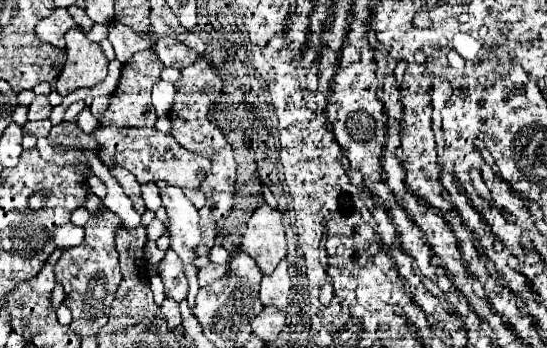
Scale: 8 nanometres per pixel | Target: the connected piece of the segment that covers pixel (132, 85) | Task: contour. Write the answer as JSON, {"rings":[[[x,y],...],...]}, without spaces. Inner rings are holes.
{"rings":[[[152,49],[146,51],[138,51],[134,53],[124,65],[122,65],[122,75],[118,81],[116,91],[112,93],[110,105],[108,109],[102,113],[102,117],[98,119],[102,127],[108,125],[118,125],[118,127],[154,127],[156,125],[156,111],[152,107],[150,95],[152,95],[152,87],[154,83],[160,81],[160,73],[162,73],[164,65],[158,61],[156,53]]]}

